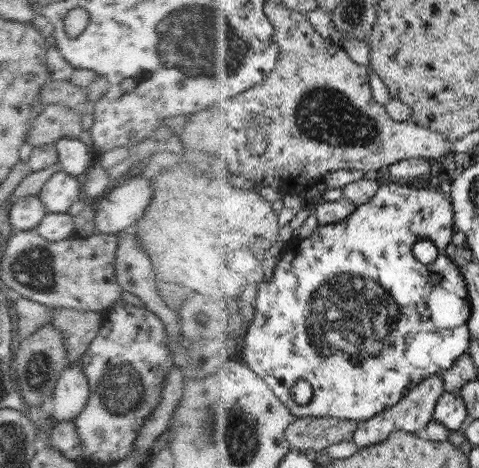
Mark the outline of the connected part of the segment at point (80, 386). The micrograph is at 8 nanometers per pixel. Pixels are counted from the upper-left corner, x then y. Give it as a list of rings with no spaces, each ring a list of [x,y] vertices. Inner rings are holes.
[[[80,361],[66,365],[53,393],[54,409],[51,415],[58,421],[74,420],[84,409],[89,395],[88,378],[80,367]]]

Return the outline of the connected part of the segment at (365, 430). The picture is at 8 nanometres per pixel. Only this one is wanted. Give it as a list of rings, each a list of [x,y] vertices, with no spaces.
[[[442,375],[428,378],[422,385],[411,390],[395,407],[380,413],[378,416],[361,421],[360,428],[356,431],[354,441],[362,448],[380,444],[382,440],[388,440],[388,436],[396,430],[425,433],[427,426],[435,419],[439,400],[448,392]]]

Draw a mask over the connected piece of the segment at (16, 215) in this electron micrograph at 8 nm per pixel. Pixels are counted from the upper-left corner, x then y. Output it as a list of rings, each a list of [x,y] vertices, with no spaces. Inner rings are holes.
[[[26,195],[8,206],[9,221],[18,230],[37,230],[47,210],[39,195]]]

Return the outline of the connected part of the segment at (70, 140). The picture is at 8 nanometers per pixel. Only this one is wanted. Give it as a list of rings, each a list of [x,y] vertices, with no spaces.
[[[66,136],[60,138],[56,145],[62,170],[70,176],[82,178],[93,158],[93,148],[87,138]]]

